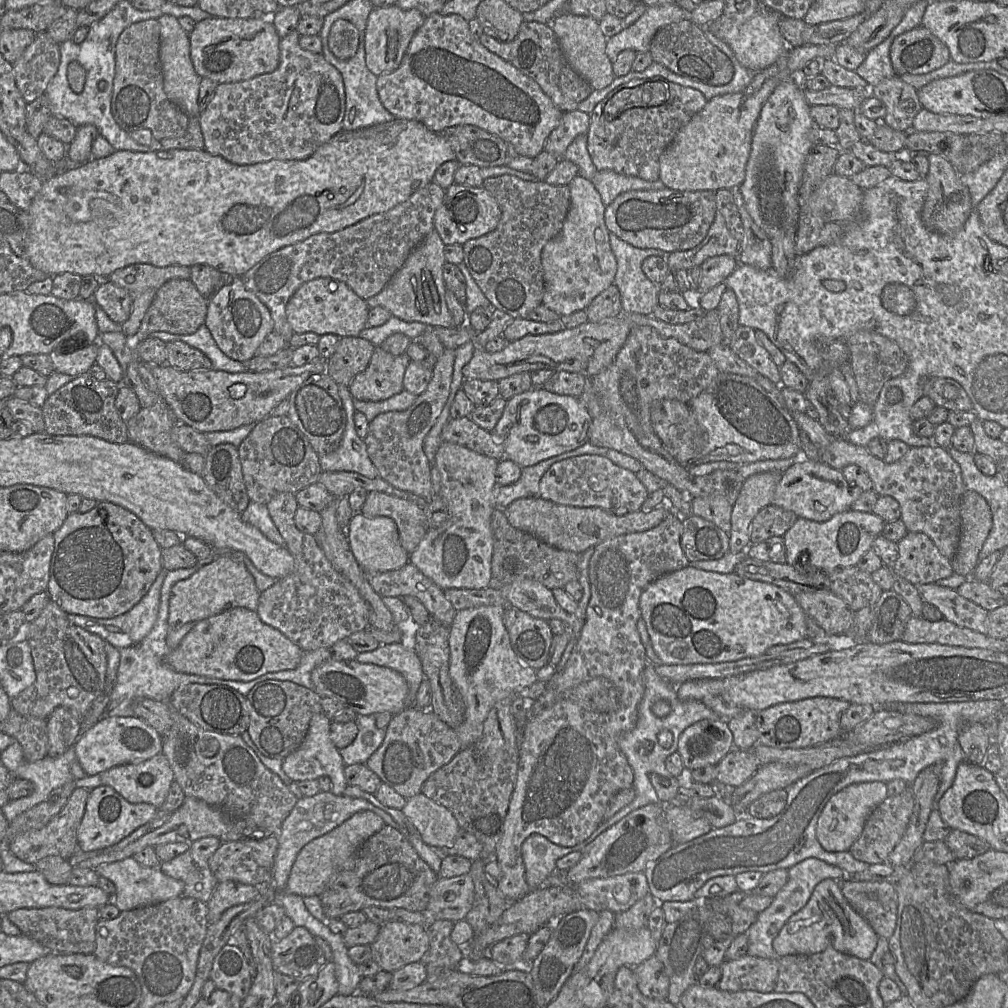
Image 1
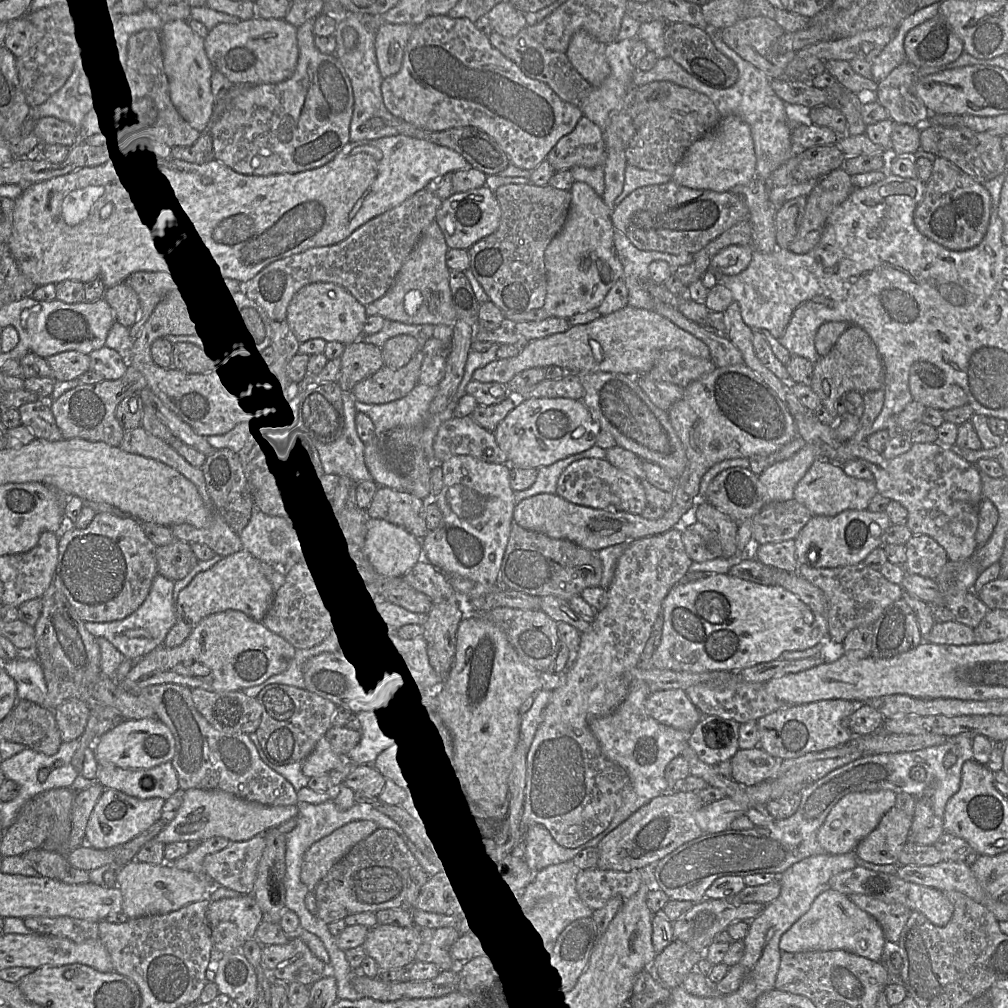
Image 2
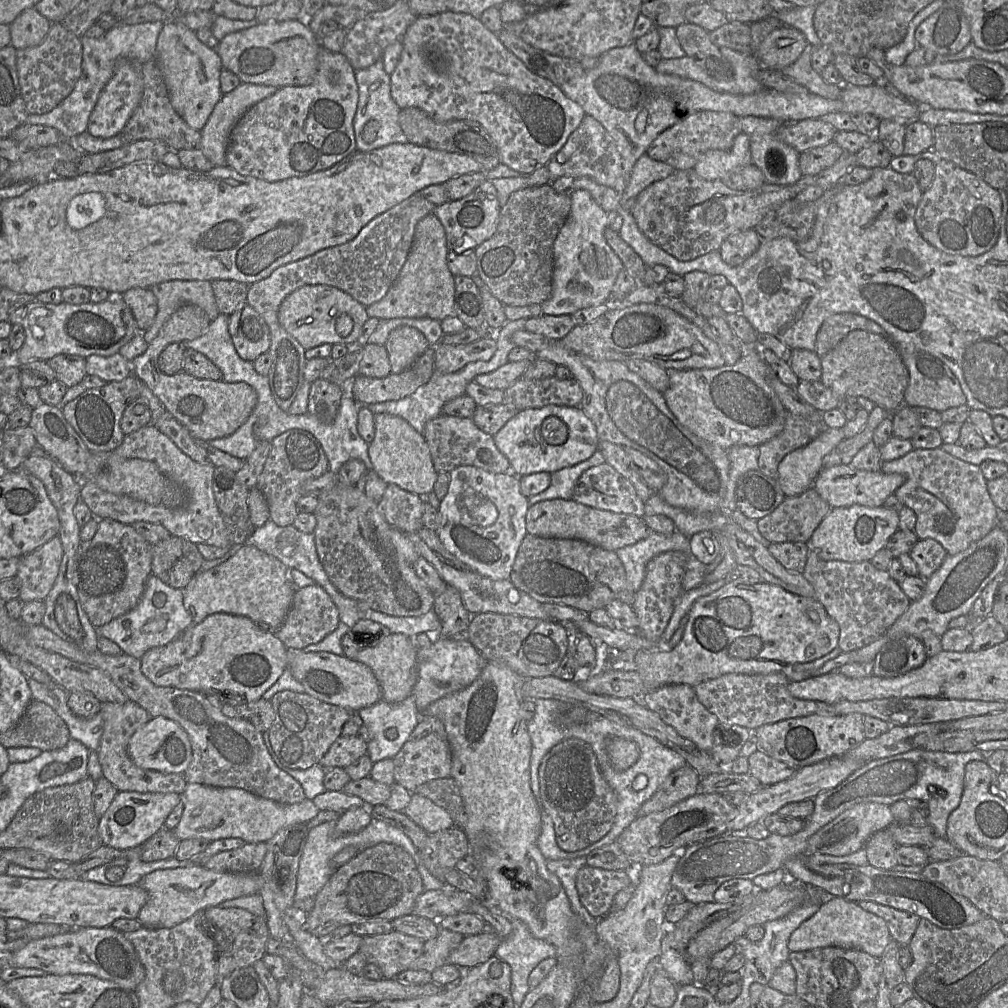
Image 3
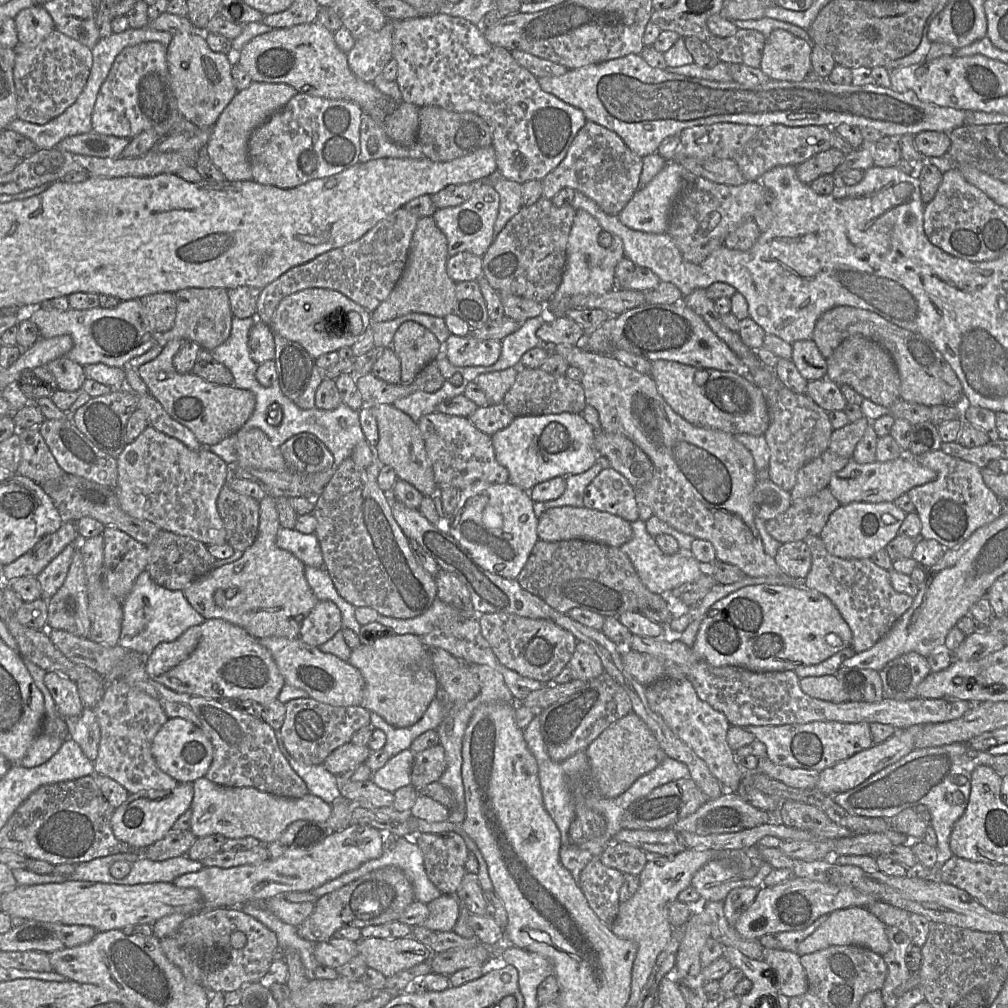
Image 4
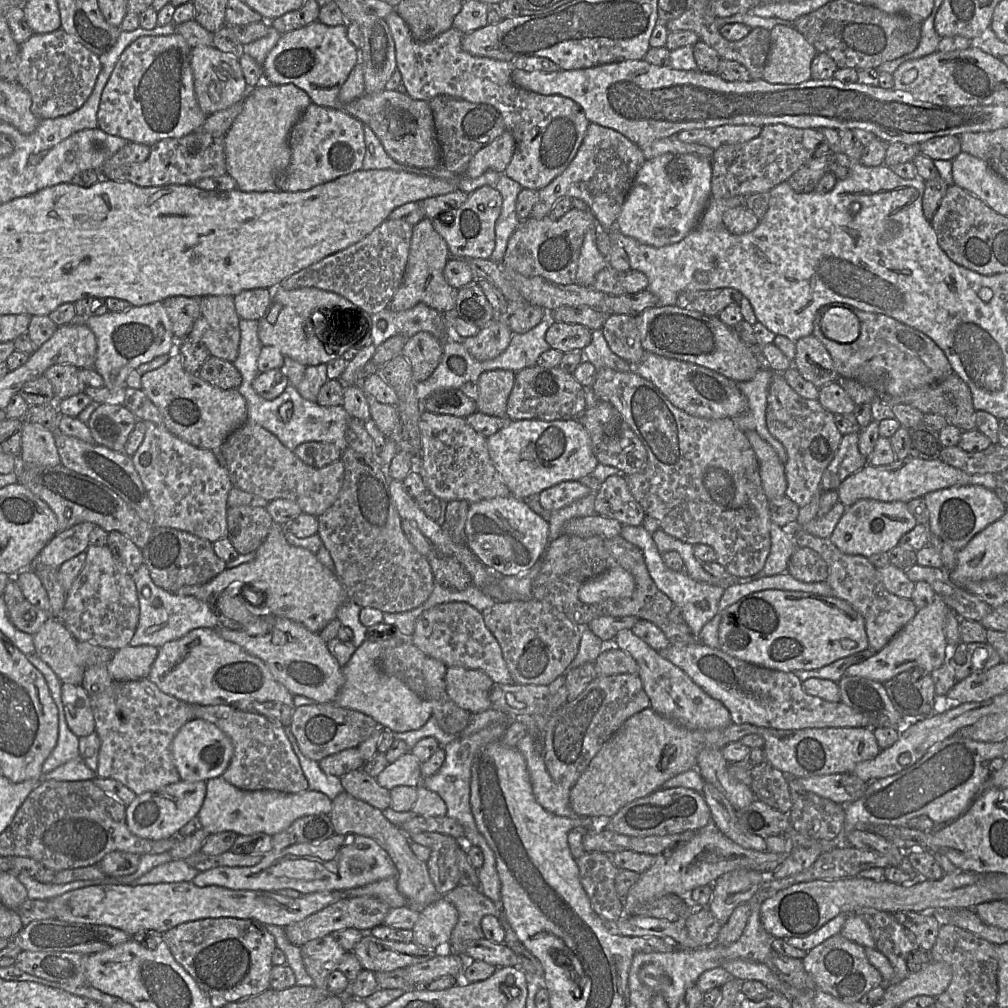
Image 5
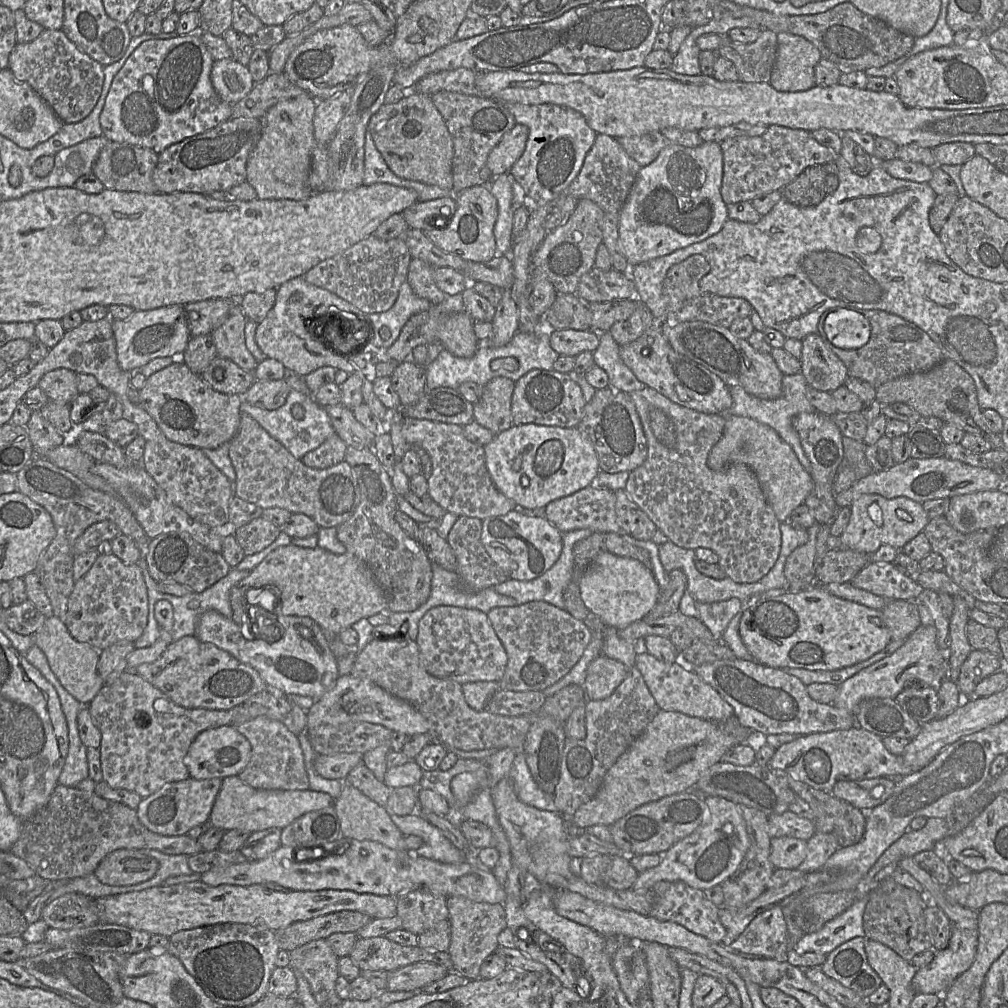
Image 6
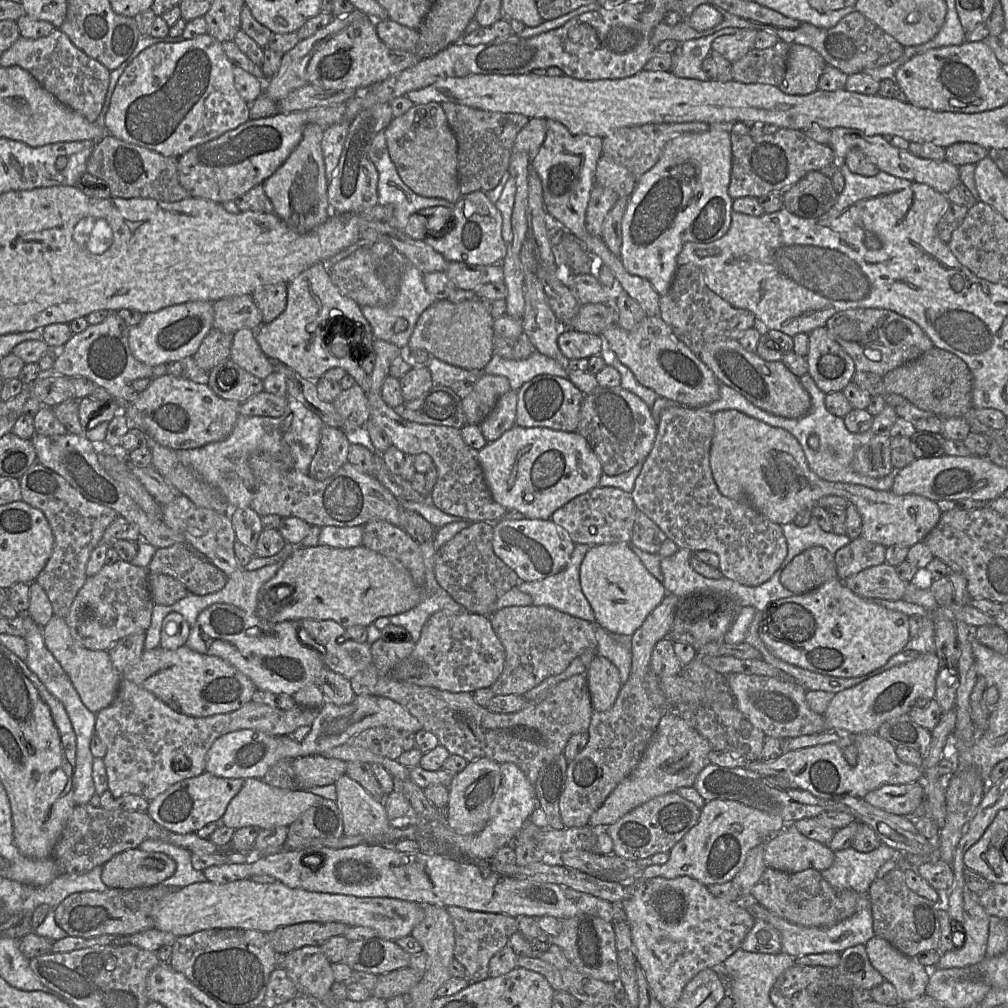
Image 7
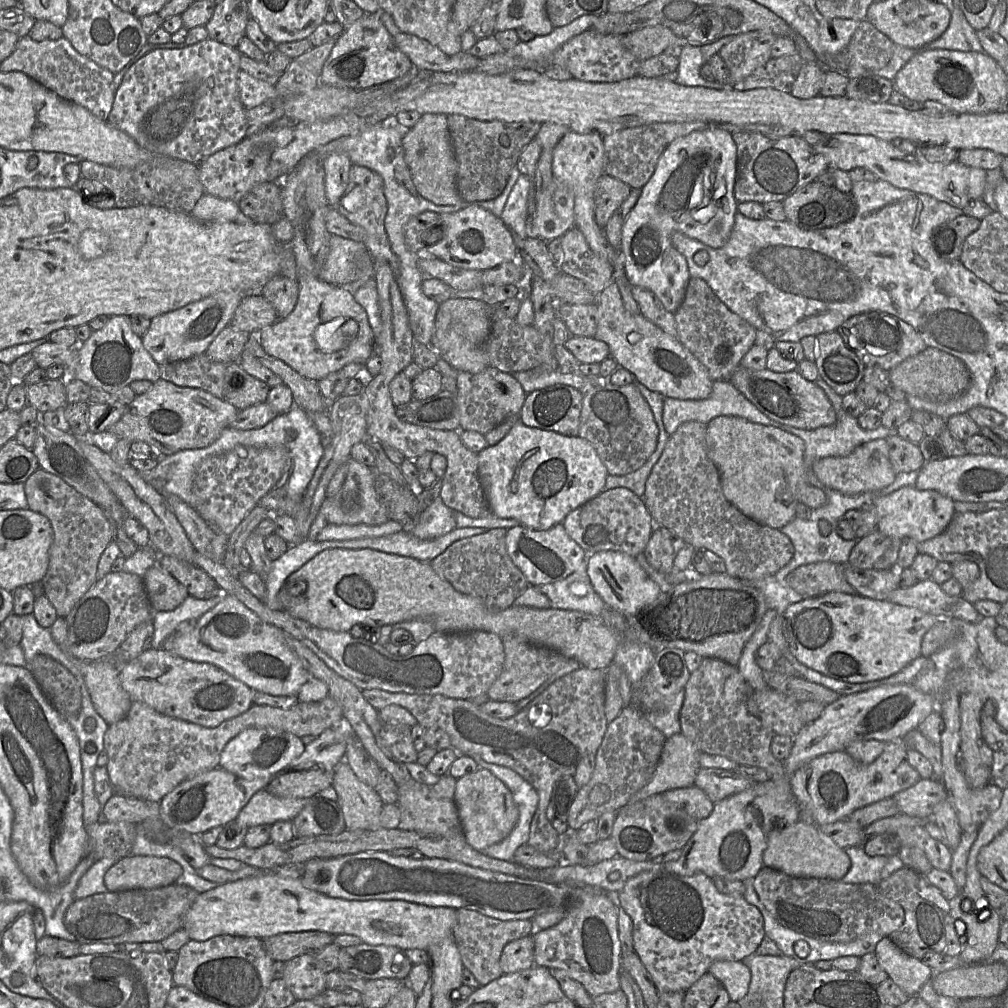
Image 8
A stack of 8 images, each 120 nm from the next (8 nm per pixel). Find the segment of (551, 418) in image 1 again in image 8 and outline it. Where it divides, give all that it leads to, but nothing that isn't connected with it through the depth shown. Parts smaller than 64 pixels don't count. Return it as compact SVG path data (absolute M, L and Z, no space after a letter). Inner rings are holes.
M519 419L499 443L478 453L478 474L491 514L546 530L604 491L608 472L588 440L529 427Z

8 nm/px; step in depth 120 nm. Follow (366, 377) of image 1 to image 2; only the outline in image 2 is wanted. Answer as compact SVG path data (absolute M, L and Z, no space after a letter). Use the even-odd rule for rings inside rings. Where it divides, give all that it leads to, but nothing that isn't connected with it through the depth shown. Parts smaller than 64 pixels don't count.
M419 349L405 366L397 370L382 366L376 373L355 384L351 390L352 395L355 400L368 404L383 404L403 398L418 383L424 357L425 354Z

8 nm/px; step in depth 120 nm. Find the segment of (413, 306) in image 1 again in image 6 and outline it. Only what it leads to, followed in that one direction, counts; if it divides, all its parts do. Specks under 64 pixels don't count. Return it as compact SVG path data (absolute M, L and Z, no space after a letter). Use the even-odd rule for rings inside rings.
M412 258L407 281L414 293L429 300L432 305L441 303L446 295L441 291L434 280L435 268L419 258Z

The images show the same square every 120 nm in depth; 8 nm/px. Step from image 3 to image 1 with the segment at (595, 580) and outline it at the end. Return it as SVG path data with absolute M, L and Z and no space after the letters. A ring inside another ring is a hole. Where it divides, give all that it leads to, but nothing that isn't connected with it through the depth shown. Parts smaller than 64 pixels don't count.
M495 508L491 515L493 554L491 561L492 577L489 587L499 589L501 586L514 581L530 578L542 583L549 589L564 589L568 582L578 580L579 553L555 548L533 534L513 527L504 510Z

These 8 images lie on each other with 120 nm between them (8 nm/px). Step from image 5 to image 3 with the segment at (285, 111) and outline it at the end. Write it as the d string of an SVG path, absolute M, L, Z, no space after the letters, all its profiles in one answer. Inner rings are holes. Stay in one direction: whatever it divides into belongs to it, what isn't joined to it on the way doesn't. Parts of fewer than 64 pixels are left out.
M242 82L215 105L202 128L199 148L214 166L226 166L226 150L231 131L240 118L256 103L270 97L276 86Z

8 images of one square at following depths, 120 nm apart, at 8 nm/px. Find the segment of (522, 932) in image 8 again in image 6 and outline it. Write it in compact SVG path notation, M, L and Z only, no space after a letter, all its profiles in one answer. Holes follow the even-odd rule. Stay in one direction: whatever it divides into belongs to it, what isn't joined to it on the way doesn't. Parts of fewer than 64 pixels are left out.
M450 896L446 900L451 924L449 954L454 971L469 980L479 979L480 967L485 958L495 953L498 936L507 928L506 913L502 904L474 902L462 896Z

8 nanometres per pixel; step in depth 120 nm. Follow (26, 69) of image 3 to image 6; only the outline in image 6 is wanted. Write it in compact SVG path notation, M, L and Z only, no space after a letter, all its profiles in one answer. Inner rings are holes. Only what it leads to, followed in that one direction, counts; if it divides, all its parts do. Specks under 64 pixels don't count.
M61 29L44 30L31 42L17 43L9 55L8 68L17 80L29 84L63 123L86 118L103 87L104 66L80 51Z

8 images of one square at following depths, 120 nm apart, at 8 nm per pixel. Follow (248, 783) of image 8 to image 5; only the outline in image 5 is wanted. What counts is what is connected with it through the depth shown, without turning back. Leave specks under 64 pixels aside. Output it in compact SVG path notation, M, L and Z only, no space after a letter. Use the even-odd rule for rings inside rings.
M180 780L175 784L138 795L126 806L127 826L131 833L144 839L162 840L177 837L179 830L197 817L206 796L206 789L205 781Z

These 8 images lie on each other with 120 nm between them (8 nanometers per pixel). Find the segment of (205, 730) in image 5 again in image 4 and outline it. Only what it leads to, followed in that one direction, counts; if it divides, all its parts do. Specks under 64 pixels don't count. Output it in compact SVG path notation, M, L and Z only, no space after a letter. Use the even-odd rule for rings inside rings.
M169 718L154 737L151 752L158 767L181 784L205 777L213 760L214 748L205 733L193 723L182 718Z

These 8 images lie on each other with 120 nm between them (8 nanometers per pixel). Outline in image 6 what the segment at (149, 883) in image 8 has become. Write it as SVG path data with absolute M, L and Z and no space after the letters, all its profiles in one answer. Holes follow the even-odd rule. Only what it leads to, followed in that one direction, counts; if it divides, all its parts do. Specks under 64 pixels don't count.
M117 849L109 853L94 871L98 880L111 886L128 886L151 879L158 871L156 859L138 850Z

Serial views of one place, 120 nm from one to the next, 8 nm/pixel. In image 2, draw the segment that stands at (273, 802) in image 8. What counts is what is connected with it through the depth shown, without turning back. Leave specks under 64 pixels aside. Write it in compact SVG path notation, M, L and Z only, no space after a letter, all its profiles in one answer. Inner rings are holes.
M189 789L175 818L155 837L165 845L183 841L204 841L224 837L231 842L246 841L296 817L297 805L268 806L246 801L221 790Z

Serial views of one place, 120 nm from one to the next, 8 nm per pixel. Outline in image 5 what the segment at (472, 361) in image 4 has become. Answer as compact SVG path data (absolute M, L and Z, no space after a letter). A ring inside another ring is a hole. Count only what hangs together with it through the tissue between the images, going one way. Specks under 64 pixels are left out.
M495 315L495 318L480 328L476 335L461 341L474 359L486 361L494 359L504 352L512 336L513 333L510 328Z

